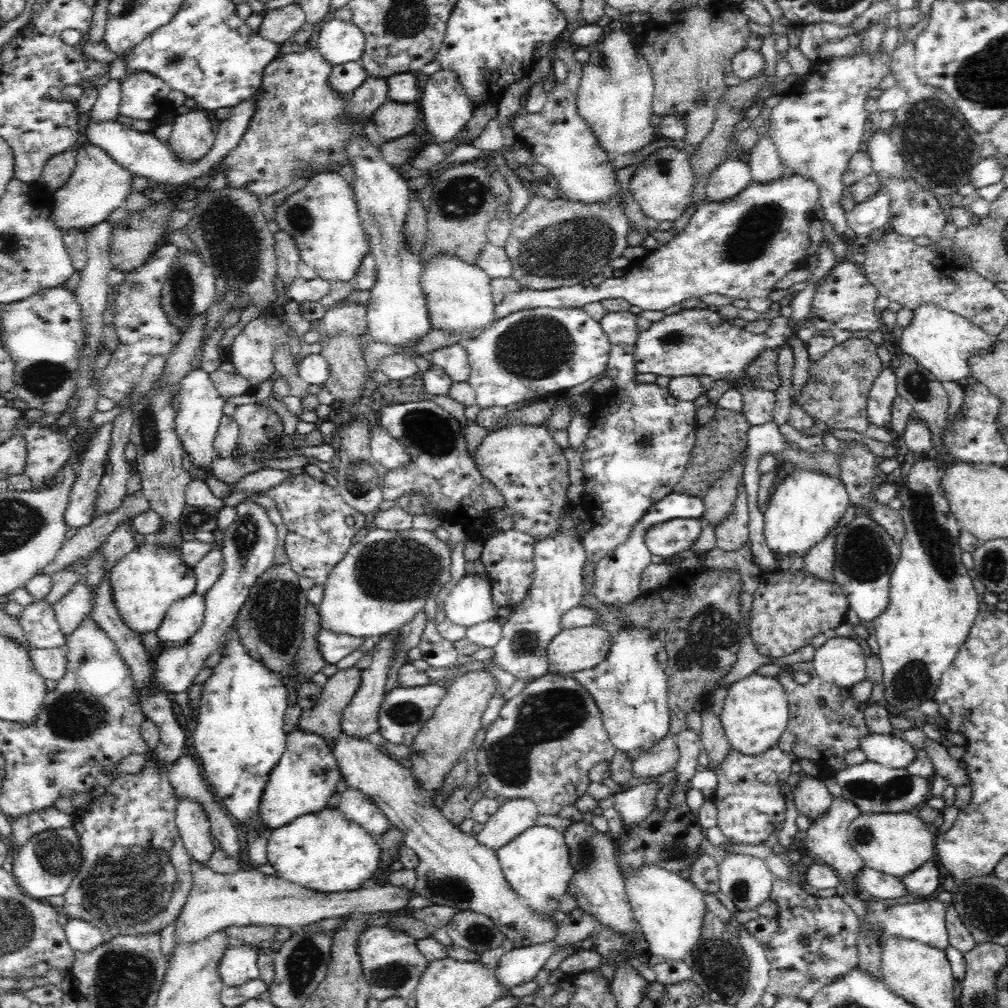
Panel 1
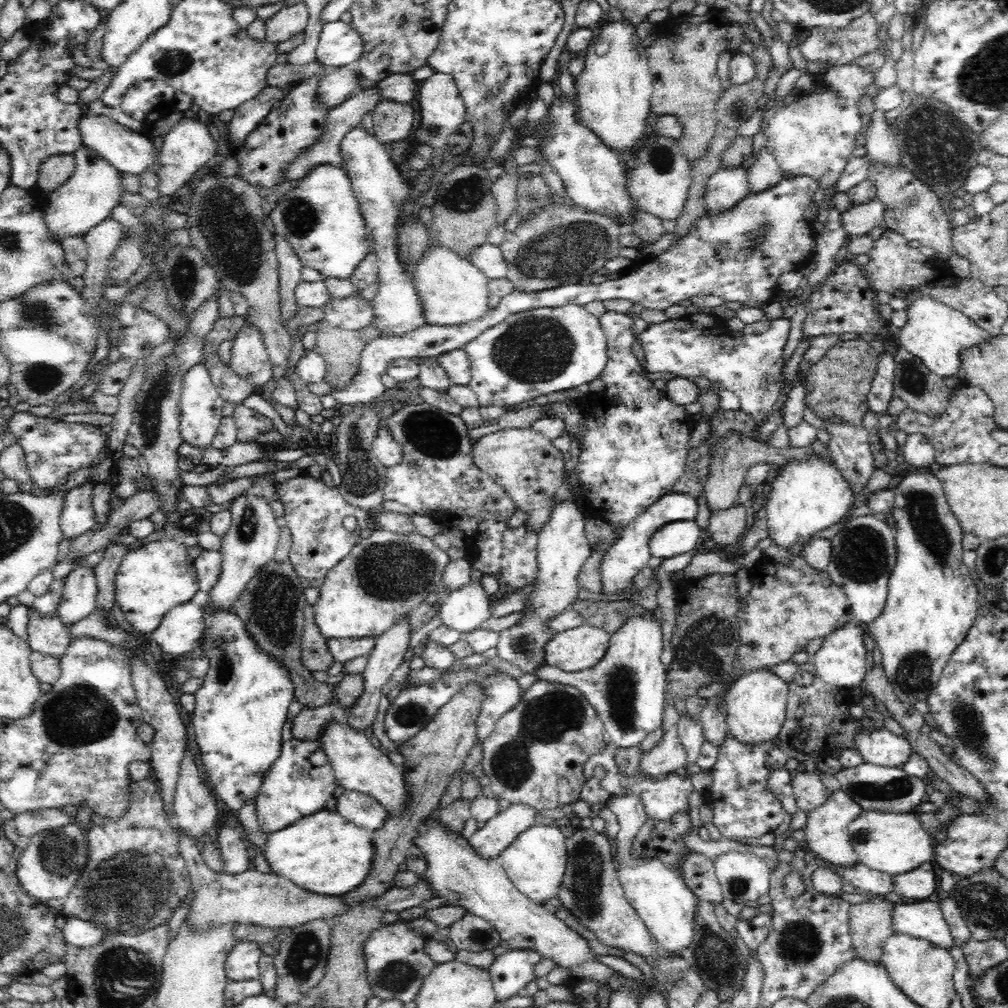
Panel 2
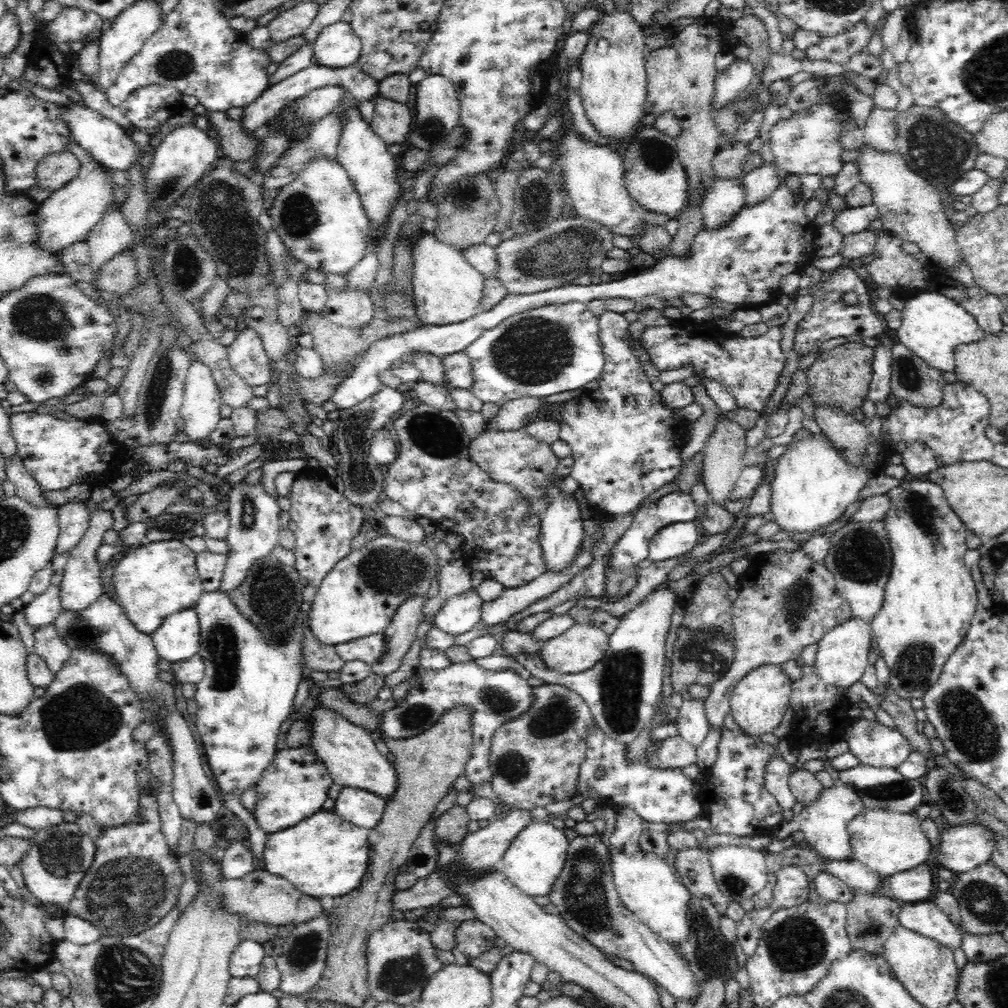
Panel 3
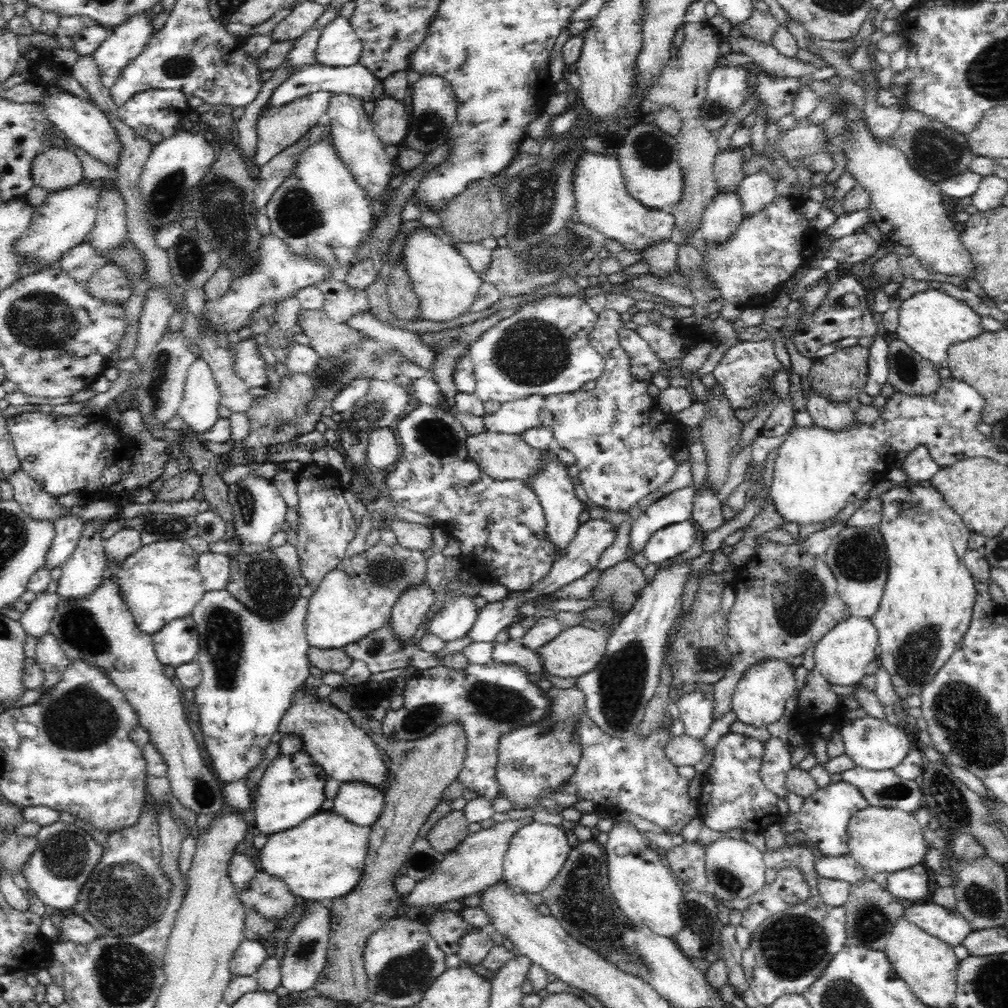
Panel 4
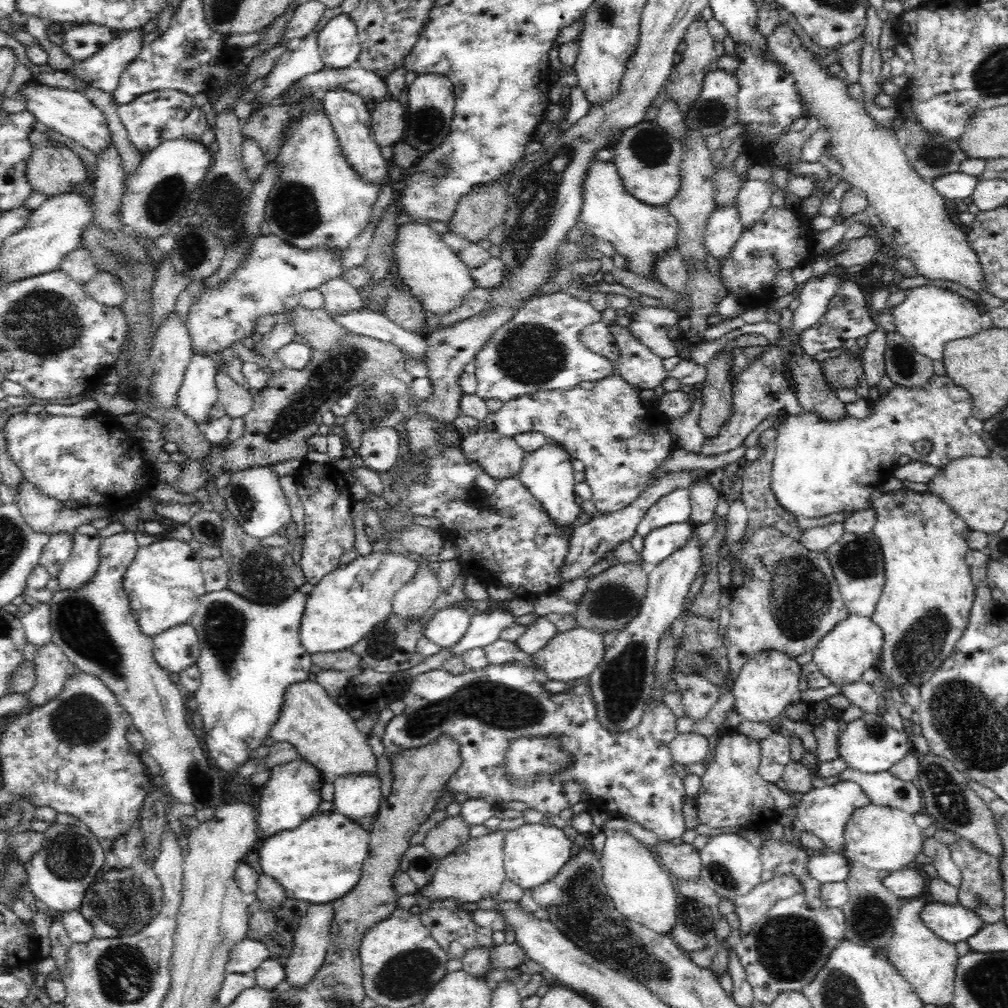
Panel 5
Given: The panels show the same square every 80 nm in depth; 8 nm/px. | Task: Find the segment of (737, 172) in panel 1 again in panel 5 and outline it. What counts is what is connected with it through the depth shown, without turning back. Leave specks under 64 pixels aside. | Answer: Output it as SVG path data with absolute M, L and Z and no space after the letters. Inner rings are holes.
M736 204L717 208L706 222L705 247L709 253L721 261L730 254L736 241L745 231Z

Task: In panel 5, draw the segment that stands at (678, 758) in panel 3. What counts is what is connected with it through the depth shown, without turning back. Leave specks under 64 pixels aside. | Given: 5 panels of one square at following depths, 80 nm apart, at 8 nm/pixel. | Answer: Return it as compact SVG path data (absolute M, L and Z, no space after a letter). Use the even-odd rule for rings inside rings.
M678 733L671 740L669 749L674 763L685 765L698 765L708 754L708 737L700 733Z

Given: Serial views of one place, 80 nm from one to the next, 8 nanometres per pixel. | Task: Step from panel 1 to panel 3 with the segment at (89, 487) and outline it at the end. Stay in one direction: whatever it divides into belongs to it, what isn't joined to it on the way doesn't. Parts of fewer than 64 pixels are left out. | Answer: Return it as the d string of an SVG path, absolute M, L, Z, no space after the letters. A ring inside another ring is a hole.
M82 500L68 502L57 507L60 534L54 551L58 554L71 551L88 530L92 513L88 503Z

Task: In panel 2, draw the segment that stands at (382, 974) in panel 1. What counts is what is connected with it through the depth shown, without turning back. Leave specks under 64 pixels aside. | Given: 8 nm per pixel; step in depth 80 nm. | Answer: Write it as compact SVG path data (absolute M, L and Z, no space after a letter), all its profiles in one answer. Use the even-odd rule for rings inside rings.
M398 919L373 930L364 941L367 981L372 992L382 1000L398 999L404 1004L415 1000L424 978L437 965L426 953L424 943L428 937L416 934L407 921Z

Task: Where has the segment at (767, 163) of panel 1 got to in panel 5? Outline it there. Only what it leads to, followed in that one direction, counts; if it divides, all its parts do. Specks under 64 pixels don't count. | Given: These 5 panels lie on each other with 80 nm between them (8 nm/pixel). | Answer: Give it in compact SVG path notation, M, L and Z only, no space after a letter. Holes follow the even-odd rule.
M746 180L736 198L740 219L745 230L751 228L762 218L762 214L770 208L773 190L762 180Z

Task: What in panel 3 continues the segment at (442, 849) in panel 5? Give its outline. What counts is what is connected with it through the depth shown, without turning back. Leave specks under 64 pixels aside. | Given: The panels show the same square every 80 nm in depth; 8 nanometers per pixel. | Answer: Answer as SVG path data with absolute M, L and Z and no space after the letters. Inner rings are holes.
M456 803L437 818L434 837L446 843L461 843L468 834L467 824L470 820L466 807Z

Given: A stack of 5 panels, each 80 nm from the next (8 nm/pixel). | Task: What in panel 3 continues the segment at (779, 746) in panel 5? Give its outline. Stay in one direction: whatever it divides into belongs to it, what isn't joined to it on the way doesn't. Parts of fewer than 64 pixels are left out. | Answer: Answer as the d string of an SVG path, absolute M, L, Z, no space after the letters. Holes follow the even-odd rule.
M776 755L765 769L765 787L776 797L779 805L788 810L794 808L797 798L789 788L792 766L788 765L782 755Z

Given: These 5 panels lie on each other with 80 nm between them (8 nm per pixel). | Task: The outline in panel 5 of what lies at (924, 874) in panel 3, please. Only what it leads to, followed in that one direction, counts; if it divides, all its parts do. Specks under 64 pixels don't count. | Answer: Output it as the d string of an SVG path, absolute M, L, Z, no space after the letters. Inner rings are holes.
M913 867L892 871L882 882L901 900L919 898L926 892L926 878Z

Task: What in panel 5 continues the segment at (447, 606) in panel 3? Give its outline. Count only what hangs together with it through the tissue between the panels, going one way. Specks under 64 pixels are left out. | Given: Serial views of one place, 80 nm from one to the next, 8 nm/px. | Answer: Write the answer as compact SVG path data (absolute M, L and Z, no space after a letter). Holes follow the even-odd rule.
M458 605L446 606L432 616L424 636L441 648L451 648L464 637L472 618L466 609Z

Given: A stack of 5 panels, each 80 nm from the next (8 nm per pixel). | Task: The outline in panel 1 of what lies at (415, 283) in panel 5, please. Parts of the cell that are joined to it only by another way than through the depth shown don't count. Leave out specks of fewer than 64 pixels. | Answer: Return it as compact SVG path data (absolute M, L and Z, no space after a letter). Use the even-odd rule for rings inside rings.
M436 254L422 264L420 285L427 299L431 328L442 332L467 332L471 338L492 328L496 321L491 278L477 264L464 262L451 254Z

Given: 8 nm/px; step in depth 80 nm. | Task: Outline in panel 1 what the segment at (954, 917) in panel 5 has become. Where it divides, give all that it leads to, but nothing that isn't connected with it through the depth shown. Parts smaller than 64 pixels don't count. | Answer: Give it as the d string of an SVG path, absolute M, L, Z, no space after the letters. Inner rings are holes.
M926 898L914 904L896 904L896 906L885 906L876 900L866 900L868 911L872 911L873 922L881 924L883 932L887 937L907 938L916 942L923 942L944 950L949 945L949 936L945 923L947 907L950 904L950 898L944 900L941 898Z

